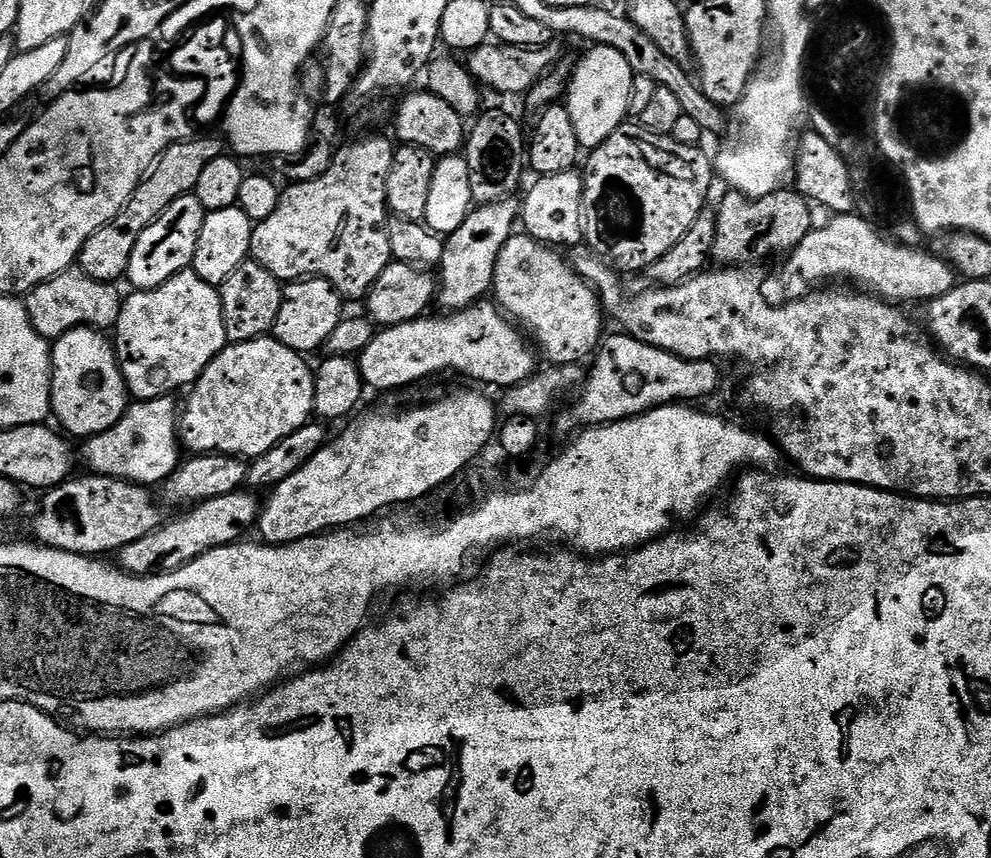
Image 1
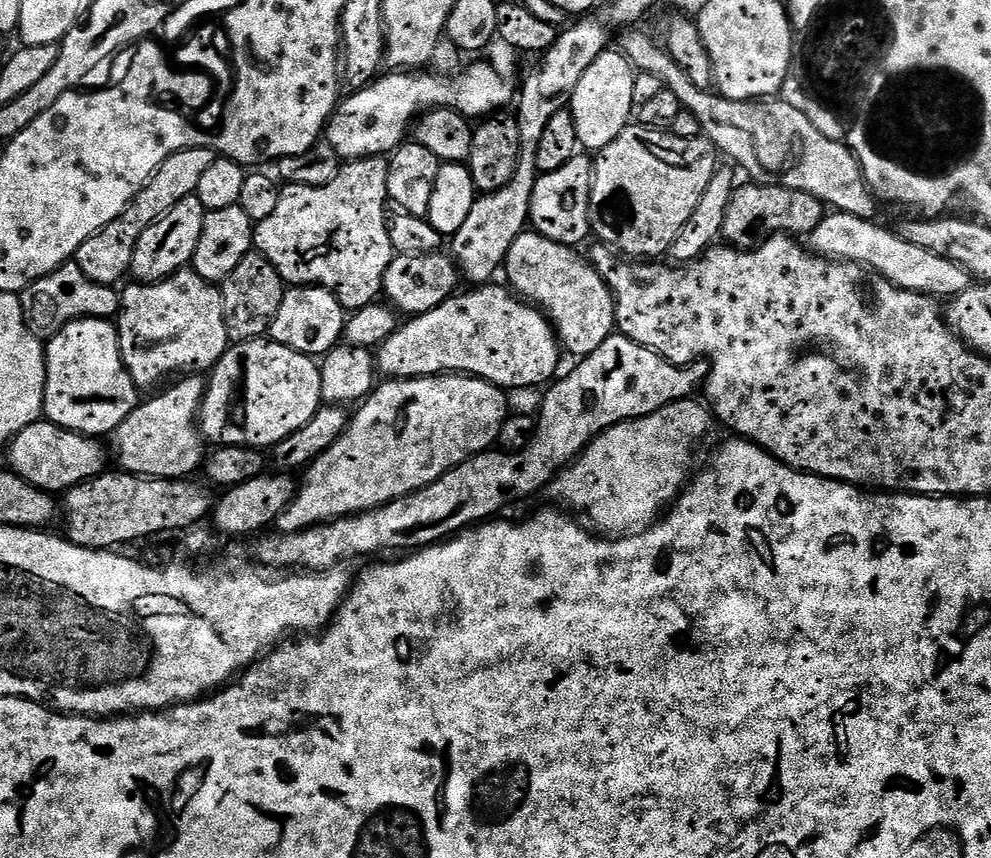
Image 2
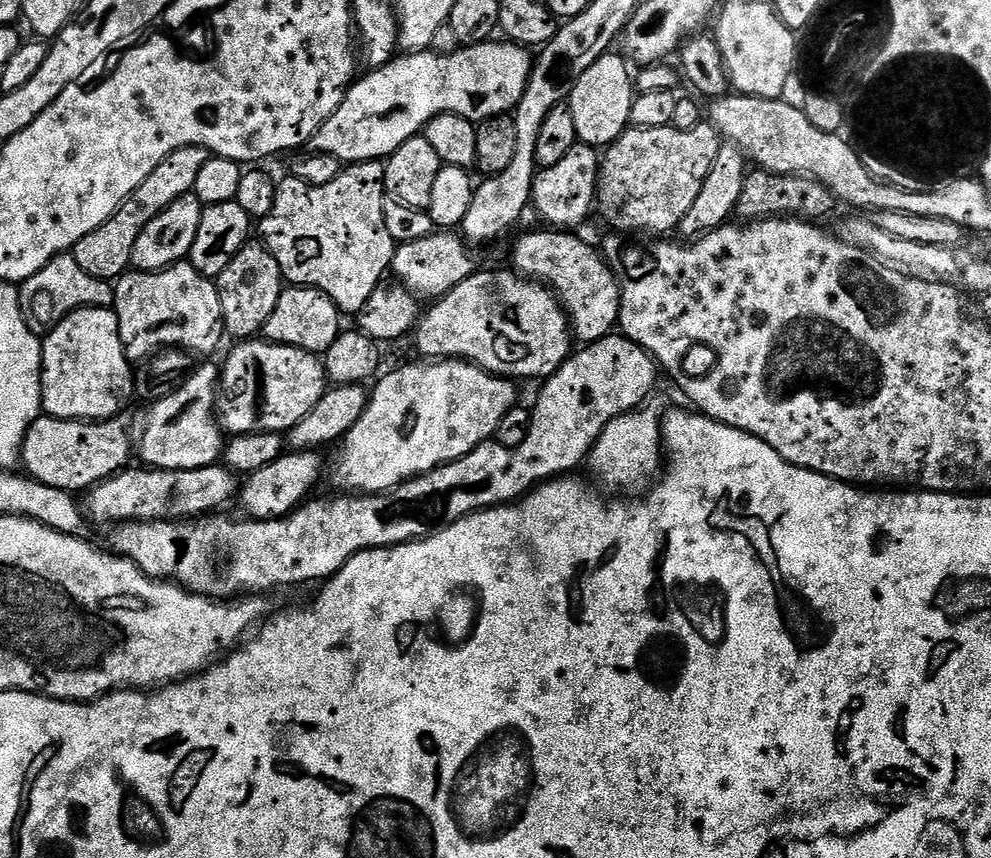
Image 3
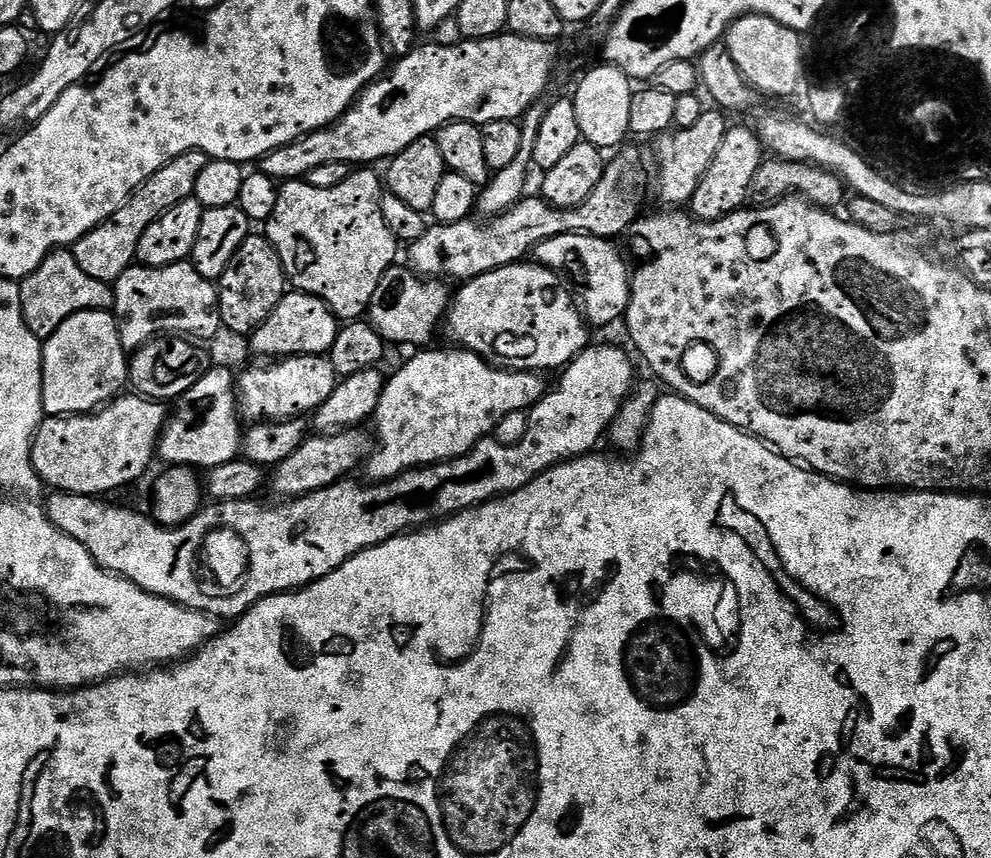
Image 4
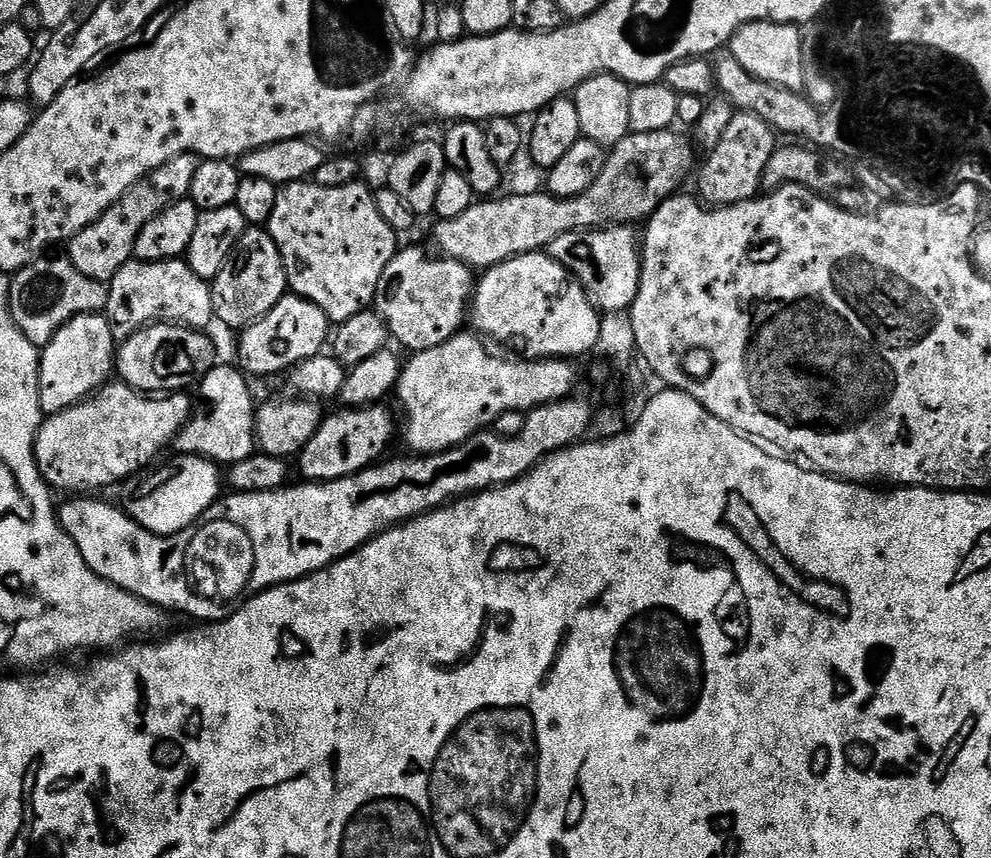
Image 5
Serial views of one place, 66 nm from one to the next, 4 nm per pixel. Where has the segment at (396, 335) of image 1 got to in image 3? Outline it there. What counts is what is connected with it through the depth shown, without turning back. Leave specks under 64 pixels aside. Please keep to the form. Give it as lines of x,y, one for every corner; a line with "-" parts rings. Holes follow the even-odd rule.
477,270
429,308
414,329
416,348
429,361
467,360
513,382
540,382
554,375
574,348
570,317
555,291
512,270

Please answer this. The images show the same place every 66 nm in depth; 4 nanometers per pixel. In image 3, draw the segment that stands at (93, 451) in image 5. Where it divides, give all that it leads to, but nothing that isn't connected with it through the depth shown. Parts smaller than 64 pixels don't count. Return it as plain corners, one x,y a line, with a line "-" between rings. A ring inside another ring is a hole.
41,414
30,426
24,439
22,468
31,479
42,482
46,486
54,486
63,492
73,494
87,493
88,489
103,480
109,480
117,472
129,467
128,460
134,456
134,436
128,433
128,424
124,418
85,422
83,420
56,420
52,416

